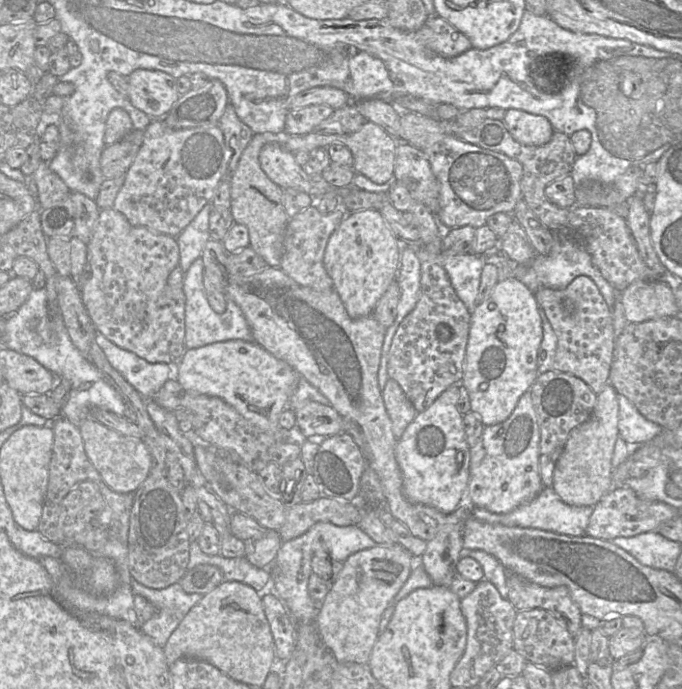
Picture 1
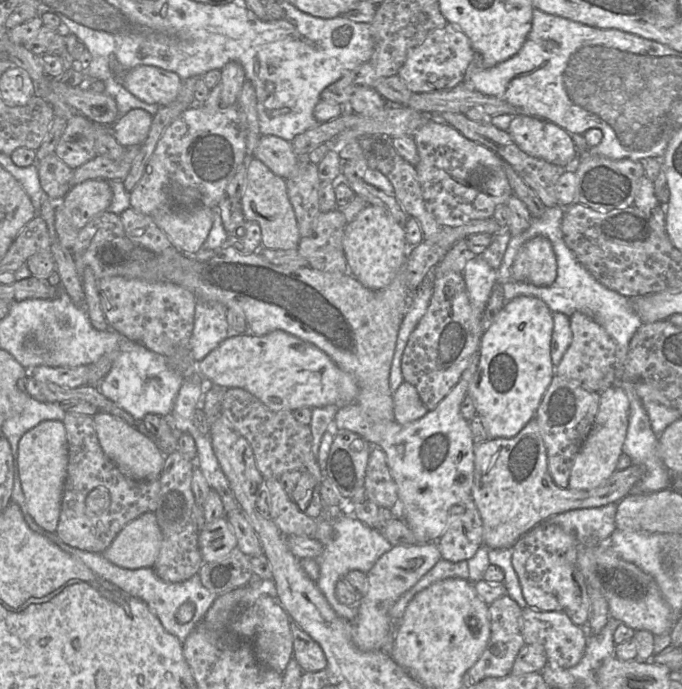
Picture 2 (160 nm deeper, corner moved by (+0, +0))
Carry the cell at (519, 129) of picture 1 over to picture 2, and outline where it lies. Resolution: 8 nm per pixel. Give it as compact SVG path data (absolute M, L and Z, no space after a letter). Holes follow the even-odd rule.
M519 114L513 116L507 132L526 154L576 172L578 150L575 141L570 133L558 125Z

